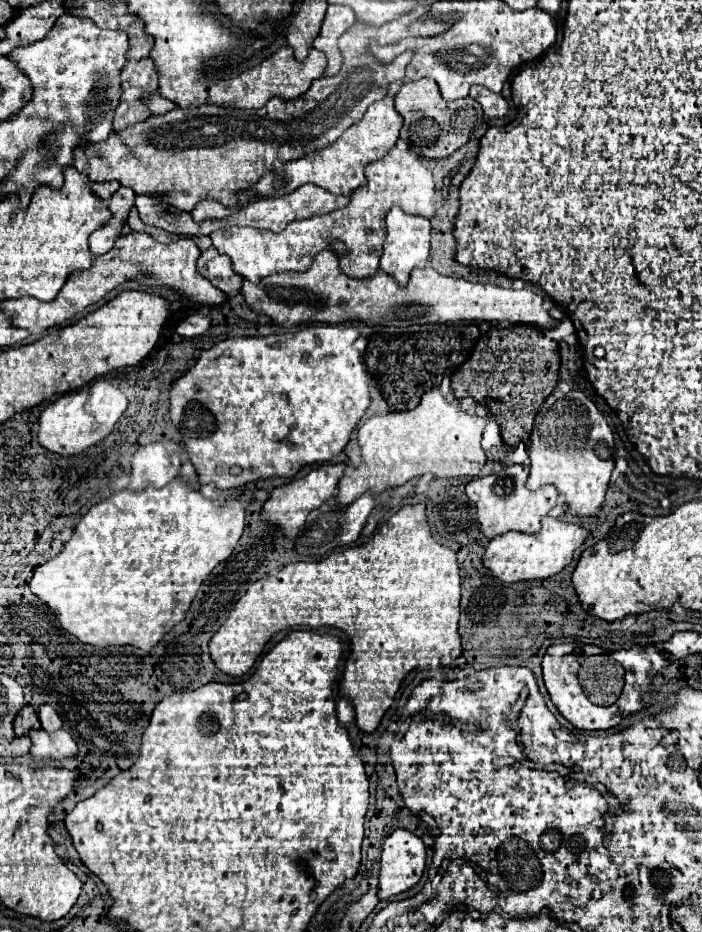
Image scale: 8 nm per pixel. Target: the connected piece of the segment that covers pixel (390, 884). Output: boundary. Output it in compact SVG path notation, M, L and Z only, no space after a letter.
M396 828L382 846L380 874L378 874L378 898L392 898L408 888L412 888L426 866L426 846L424 842L404 830Z

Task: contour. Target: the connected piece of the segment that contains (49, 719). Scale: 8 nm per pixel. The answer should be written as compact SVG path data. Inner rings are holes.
M42 704L42 706L40 706L38 718L40 718L40 722L42 722L42 728L48 730L48 732L54 732L54 730L62 728L62 720L60 720L60 716L56 714L56 710L54 710L50 704Z

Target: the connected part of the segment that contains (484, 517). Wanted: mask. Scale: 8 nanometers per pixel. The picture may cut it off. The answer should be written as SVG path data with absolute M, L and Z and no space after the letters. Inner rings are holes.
M512 464L512 466L506 466L504 470L500 470L498 474L474 478L466 484L466 494L476 504L478 526L486 538L494 538L508 530L534 534L540 530L540 520L556 506L556 502L558 502L556 486L548 484L548 486L544 486L544 490L536 490L536 492L528 490L526 488L528 472L530 472L530 466Z

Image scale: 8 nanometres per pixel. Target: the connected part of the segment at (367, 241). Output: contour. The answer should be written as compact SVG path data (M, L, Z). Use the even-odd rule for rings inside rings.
M394 148L394 152L386 154L382 160L368 164L366 168L366 186L352 192L350 206L342 210L334 210L330 214L294 220L282 232L274 234L270 230L256 228L220 228L210 238L220 254L226 254L236 264L236 272L246 280L258 284L262 278L272 272L302 272L312 264L316 252L326 250L332 240L340 240L348 248L348 256L340 256L340 268L350 278L370 278L378 272L378 260L383 250L386 237L385 215L392 206L400 206L406 214L418 214L426 218L436 216L436 208L432 206L434 196L434 176L422 164L420 156L412 152L402 152Z

